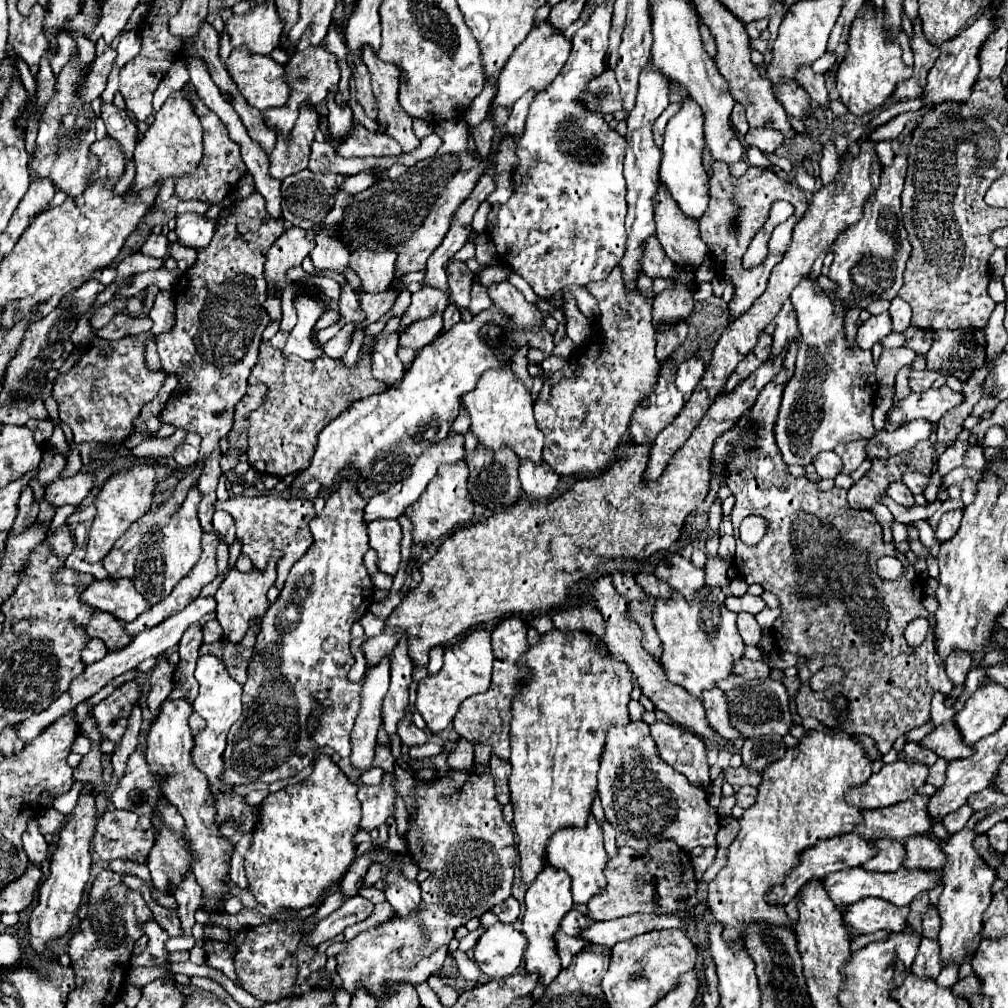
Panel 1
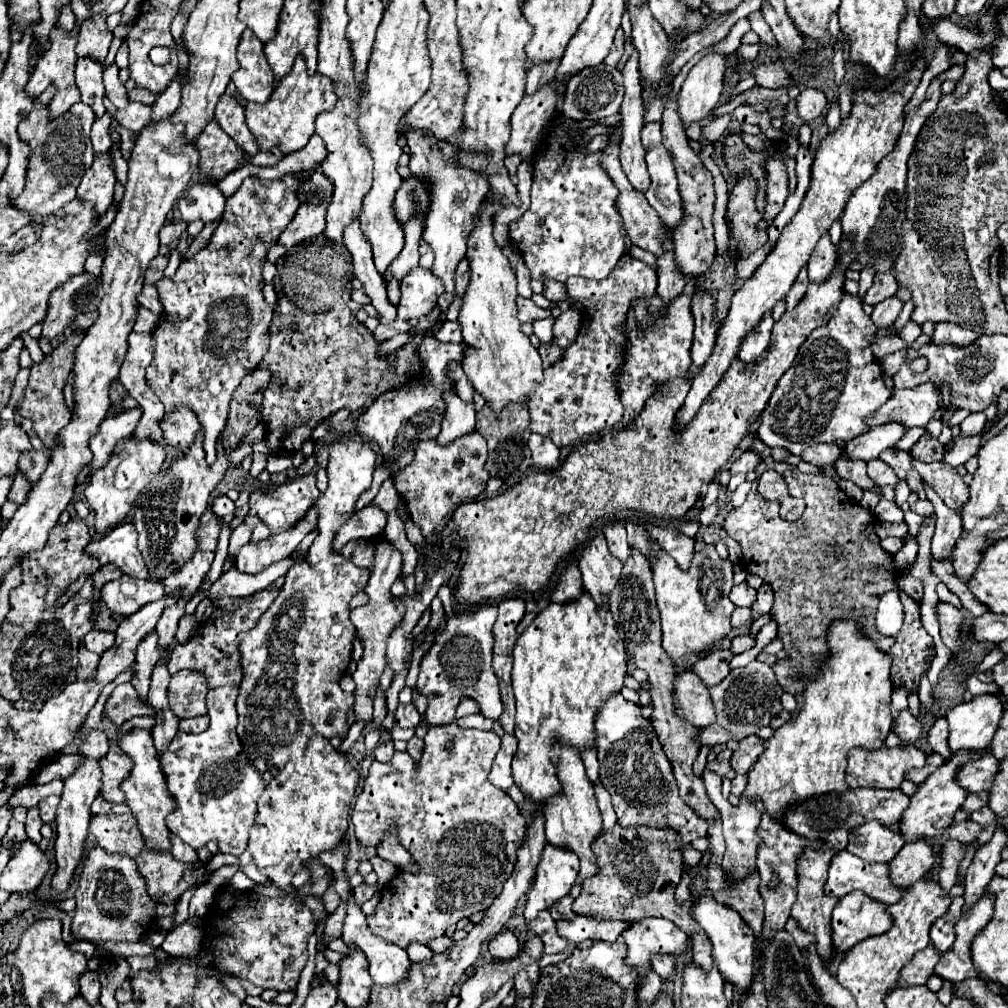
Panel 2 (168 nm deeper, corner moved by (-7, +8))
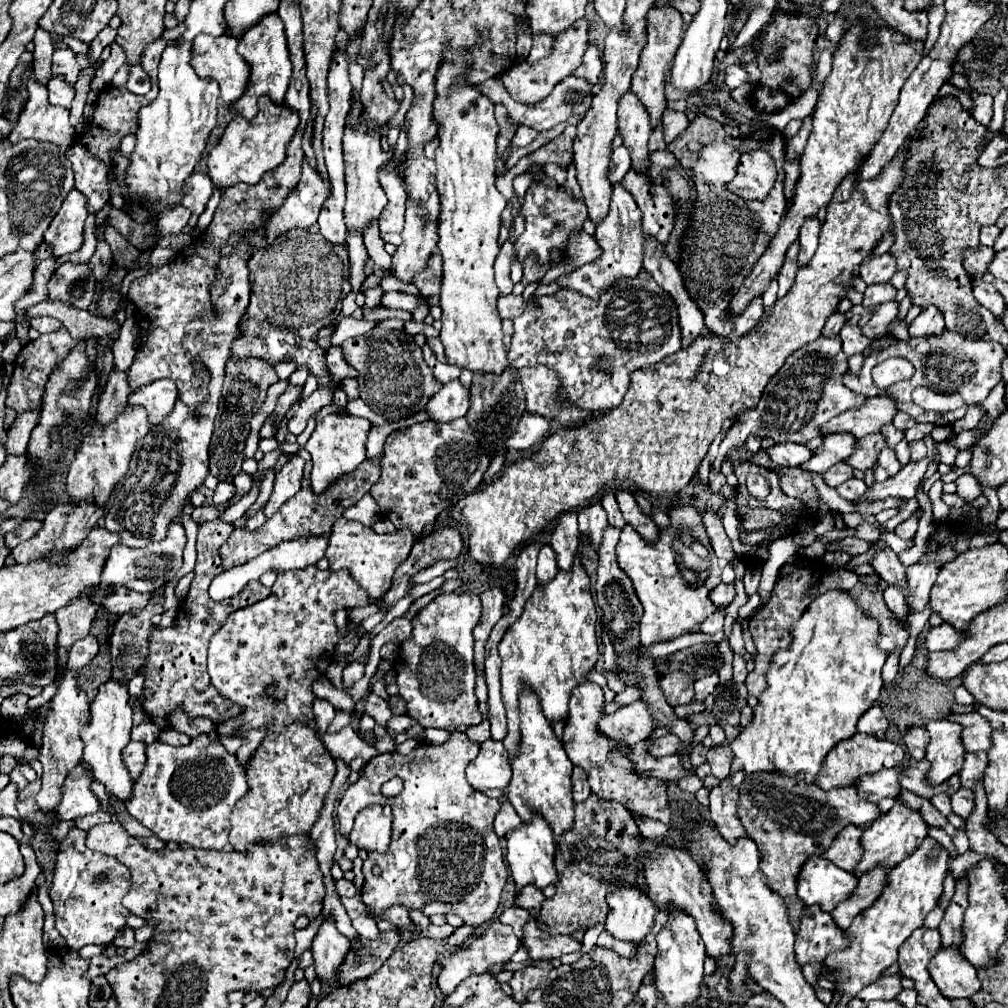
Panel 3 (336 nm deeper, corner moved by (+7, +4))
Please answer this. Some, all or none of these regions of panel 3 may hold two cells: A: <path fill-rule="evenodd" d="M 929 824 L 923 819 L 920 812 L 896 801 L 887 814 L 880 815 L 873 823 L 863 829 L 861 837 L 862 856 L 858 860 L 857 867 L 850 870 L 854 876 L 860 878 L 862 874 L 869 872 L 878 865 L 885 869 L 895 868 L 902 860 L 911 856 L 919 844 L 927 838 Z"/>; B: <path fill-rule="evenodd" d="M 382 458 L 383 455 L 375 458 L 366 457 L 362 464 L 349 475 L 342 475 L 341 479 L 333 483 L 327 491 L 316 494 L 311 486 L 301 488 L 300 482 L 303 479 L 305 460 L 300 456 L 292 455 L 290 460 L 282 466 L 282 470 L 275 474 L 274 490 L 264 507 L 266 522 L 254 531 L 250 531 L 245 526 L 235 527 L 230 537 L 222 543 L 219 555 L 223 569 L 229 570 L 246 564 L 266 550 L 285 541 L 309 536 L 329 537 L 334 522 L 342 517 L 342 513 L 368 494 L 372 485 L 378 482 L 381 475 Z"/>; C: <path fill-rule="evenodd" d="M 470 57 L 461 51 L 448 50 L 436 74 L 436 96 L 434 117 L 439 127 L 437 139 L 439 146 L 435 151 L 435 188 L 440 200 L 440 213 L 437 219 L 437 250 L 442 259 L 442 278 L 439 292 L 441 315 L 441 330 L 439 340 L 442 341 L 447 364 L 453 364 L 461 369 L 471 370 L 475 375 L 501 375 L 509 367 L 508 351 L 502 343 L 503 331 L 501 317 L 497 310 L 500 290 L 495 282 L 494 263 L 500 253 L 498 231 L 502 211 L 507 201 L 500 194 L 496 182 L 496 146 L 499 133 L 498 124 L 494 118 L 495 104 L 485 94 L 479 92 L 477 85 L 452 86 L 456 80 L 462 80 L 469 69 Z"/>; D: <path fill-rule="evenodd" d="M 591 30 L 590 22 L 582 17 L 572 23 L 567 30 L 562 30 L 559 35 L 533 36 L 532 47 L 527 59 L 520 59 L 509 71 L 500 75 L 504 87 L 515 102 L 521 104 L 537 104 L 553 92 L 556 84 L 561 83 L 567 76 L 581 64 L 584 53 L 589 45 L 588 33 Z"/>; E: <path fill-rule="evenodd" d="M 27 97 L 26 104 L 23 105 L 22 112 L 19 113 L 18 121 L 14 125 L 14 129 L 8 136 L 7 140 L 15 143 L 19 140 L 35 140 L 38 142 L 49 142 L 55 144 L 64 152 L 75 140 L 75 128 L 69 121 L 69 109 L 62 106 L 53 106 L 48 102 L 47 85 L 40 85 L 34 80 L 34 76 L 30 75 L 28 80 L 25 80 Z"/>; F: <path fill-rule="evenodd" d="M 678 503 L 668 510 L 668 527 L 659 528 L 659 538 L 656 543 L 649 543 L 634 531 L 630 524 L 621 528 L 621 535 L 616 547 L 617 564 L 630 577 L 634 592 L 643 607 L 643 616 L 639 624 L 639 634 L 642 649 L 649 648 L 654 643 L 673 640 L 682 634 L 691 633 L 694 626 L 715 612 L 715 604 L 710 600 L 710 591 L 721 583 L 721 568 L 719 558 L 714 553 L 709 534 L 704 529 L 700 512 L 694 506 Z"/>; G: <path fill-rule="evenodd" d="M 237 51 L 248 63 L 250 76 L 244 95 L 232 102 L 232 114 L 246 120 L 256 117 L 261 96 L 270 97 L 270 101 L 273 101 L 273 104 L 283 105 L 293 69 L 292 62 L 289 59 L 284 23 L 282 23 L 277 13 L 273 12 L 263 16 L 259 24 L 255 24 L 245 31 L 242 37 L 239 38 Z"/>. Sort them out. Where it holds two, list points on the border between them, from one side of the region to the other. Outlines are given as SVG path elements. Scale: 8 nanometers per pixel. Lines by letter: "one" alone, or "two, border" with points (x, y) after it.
A: one
B: two, border (301, 489), (283, 504), (267, 519)
C: one
D: two, border (554, 37), (548, 55), (538, 62), (529, 63), (525, 61)
E: one
F: one
G: one

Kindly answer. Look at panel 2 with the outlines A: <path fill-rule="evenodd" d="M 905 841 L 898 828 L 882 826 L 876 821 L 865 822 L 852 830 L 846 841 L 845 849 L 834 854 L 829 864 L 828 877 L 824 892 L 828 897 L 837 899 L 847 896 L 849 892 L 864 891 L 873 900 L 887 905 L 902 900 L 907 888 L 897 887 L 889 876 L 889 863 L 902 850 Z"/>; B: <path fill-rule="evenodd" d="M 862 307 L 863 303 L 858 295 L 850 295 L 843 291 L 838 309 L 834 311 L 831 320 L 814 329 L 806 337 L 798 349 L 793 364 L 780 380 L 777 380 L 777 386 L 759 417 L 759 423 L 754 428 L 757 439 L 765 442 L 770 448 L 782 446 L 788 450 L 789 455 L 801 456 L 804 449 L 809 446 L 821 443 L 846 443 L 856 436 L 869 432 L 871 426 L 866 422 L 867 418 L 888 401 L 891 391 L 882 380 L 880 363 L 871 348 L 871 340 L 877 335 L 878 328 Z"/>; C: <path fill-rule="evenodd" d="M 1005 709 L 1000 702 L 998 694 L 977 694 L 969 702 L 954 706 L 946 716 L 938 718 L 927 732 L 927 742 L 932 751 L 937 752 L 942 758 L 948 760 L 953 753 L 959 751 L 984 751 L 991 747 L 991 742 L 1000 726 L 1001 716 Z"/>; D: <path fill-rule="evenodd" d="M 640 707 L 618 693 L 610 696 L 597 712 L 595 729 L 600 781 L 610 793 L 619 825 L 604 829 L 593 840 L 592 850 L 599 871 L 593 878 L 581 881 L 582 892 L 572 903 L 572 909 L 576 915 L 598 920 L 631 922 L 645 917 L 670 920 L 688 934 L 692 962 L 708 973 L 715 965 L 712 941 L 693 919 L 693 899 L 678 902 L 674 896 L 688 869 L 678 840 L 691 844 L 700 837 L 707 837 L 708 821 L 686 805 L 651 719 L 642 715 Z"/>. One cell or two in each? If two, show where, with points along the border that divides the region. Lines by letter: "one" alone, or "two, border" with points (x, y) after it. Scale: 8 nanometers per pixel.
A: two, border (845, 849), (868, 863), (879, 862), (888, 864)
B: one
C: two, border (945, 716), (948, 724), (947, 745), (952, 753)
D: two, border (618, 825), (625, 828), (640, 825), (671, 827), (679, 838)

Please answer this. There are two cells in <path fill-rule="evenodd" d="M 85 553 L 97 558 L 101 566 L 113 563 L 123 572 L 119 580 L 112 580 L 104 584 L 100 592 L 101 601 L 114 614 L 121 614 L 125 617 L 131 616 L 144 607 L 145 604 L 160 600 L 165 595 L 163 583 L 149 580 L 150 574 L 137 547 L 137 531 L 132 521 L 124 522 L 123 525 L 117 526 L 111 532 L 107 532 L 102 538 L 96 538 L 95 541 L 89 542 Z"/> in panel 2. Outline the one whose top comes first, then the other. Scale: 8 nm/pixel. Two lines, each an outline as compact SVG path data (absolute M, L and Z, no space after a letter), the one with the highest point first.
M132 521L124 522L102 538L89 542L85 553L97 558L101 566L116 564L123 575L149 579L147 565L137 547L137 531Z
M122 575L119 580L112 580L102 587L101 601L114 614L128 617L145 604L160 600L165 595L163 583L149 579Z

